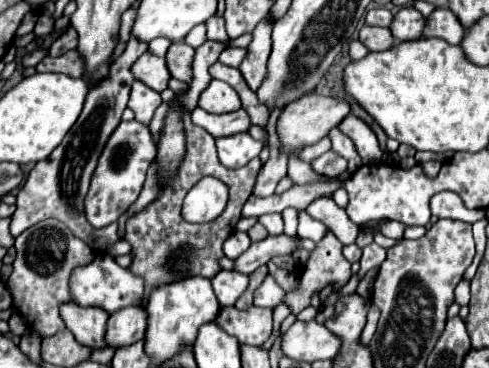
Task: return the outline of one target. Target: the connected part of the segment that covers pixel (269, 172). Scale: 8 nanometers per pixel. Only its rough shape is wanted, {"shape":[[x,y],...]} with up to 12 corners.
{"shape":[[275,107],[269,115],[269,159],[253,195],[273,195],[287,175],[287,157],[277,141]]}

